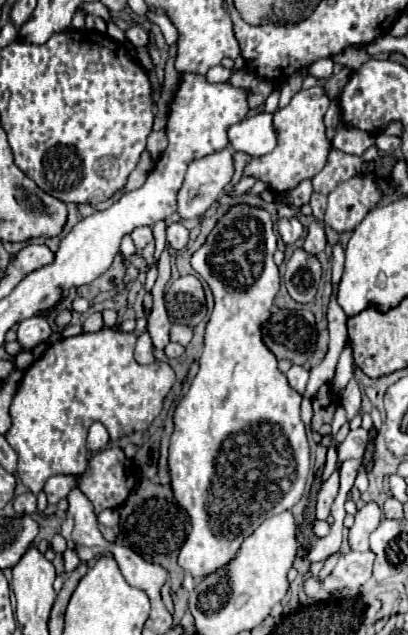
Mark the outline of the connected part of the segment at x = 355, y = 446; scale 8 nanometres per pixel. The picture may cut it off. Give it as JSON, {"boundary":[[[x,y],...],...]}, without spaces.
{"boundary":[[[364,428],[350,430],[342,446],[338,448],[338,466],[348,458],[362,458],[366,444],[368,444],[368,432]]]}

